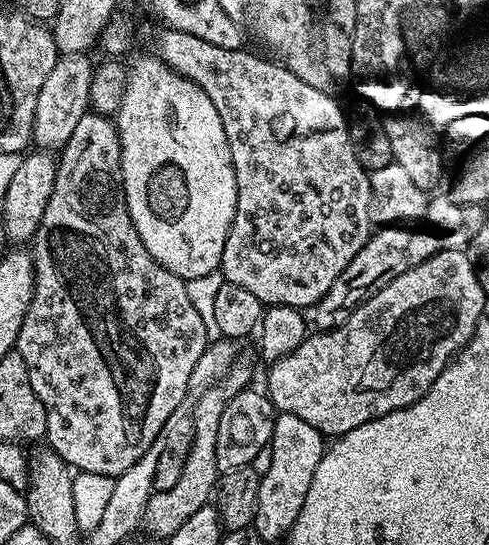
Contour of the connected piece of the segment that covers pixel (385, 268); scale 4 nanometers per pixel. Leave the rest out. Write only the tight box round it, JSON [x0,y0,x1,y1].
[311,223,438,331]

